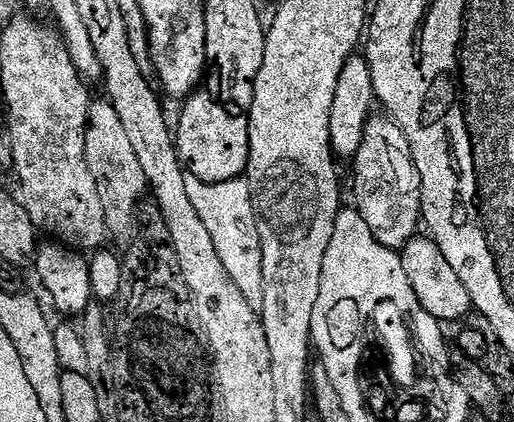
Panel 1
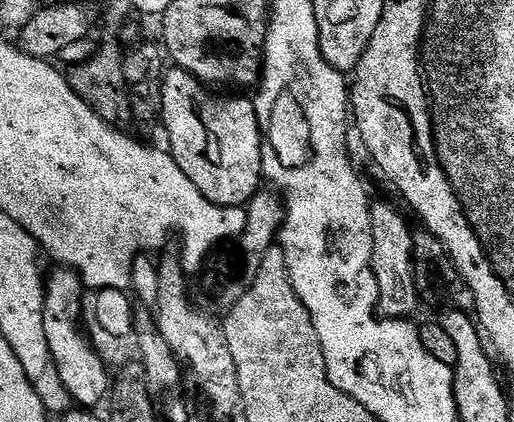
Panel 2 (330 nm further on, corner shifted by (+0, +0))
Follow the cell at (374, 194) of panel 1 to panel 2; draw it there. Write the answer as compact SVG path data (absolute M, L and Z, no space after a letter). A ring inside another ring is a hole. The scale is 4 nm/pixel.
M372 204L372 273L378 282L378 312L384 318L408 318L416 308L418 293L412 274L412 233L404 216L392 204Z

